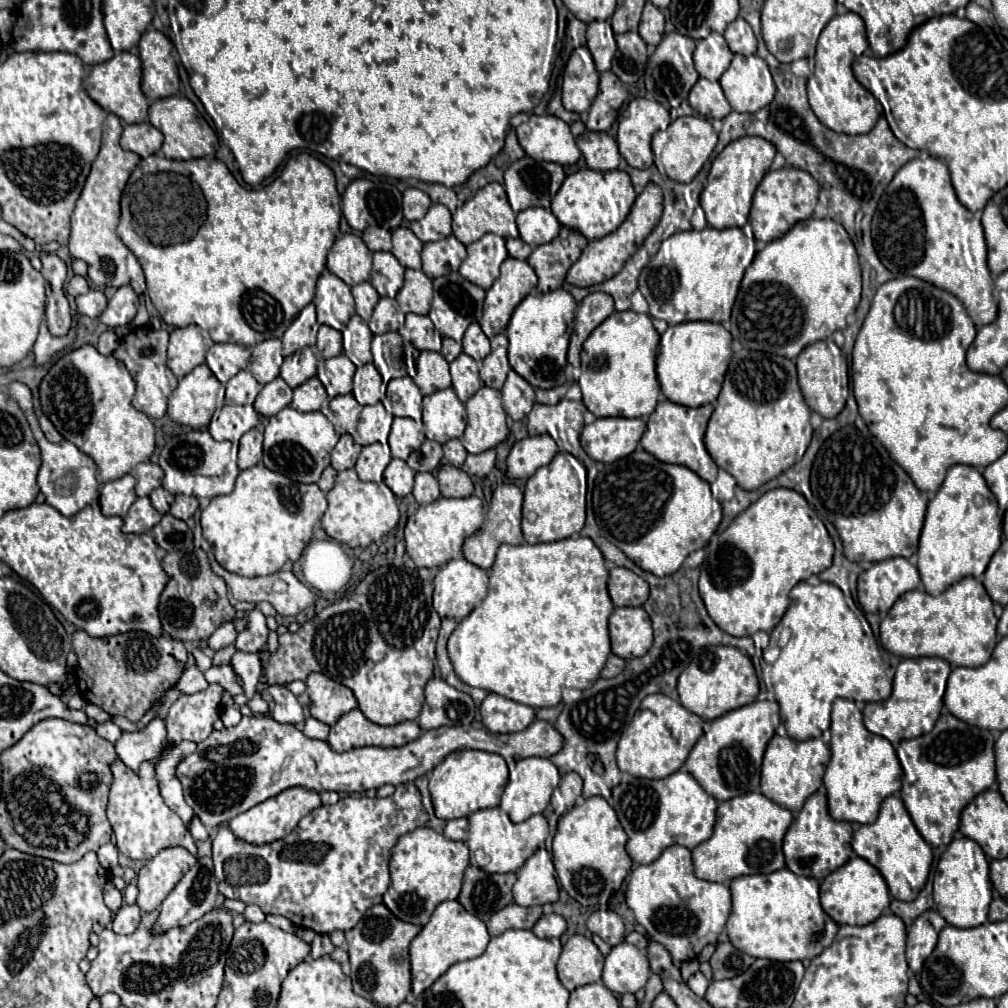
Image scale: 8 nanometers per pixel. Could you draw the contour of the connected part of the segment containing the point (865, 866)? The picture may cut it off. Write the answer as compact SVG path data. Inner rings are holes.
M851 857L843 867L827 875L821 883L821 907L837 925L865 925L873 923L889 909L891 895L881 873L861 857Z

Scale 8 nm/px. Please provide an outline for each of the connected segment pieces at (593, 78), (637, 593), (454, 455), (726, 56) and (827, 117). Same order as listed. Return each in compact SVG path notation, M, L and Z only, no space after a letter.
M577 47L563 73L563 107L583 113L591 107L599 91L599 73L587 47Z
M613 567L609 575L609 595L615 607L641 607L649 597L649 585L633 571Z
M459 439L447 441L443 445L443 453L445 453L445 459L455 467L461 467L465 463L465 457L467 457L467 449L463 447L463 443Z
M721 33L709 35L707 39L697 41L697 49L693 53L695 67L705 79L719 79L733 59L733 51L729 49L725 37Z
M845 13L833 17L819 35L815 53L815 75L807 81L808 101L817 119L837 133L861 135L869 133L881 115L879 102L853 77L851 65L855 53L863 53L869 47L865 35L865 23L857 13Z

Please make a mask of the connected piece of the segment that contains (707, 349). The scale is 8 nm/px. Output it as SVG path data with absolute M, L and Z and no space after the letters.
M689 321L669 327L661 335L657 353L657 379L663 395L683 407L715 403L731 359L731 333L719 323Z

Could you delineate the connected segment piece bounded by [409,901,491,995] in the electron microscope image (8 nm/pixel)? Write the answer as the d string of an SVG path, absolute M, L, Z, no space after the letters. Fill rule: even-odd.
M459 901L439 903L437 909L433 911L429 923L411 941L409 957L411 957L411 975L413 975L413 981L411 981L413 995L419 995L425 989L429 989L437 981L437 977L441 977L453 963L483 955L489 939L491 937L487 933L485 923L479 917L465 911L465 907L461 907Z

